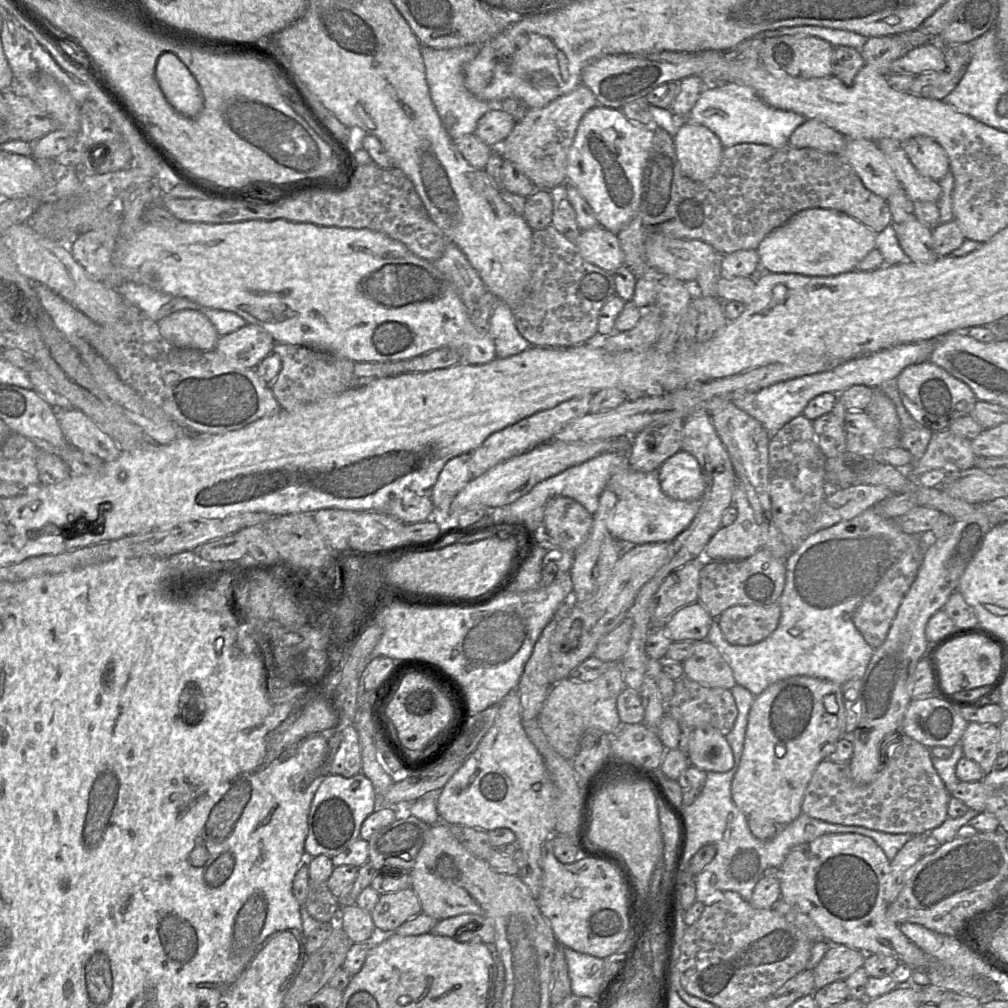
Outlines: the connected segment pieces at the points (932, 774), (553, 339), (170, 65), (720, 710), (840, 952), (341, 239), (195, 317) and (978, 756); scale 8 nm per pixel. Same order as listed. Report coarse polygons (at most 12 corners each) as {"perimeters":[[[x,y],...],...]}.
{"perimeters":[[[902,735],[868,785],[822,760],[801,811],[928,834],[951,793],[930,748]],[[552,225],[533,231],[531,291],[512,308],[533,346],[598,334],[613,274]],[[162,54],[155,77],[184,117],[203,109],[202,91],[184,63]],[[675,681],[666,712],[726,736],[738,710],[731,690]],[[831,945],[812,970],[815,990],[847,979],[866,953]],[[144,224],[116,284],[353,362],[496,358],[434,262],[369,229]],[[184,309],[158,321],[179,348],[211,350],[219,335],[202,313]],[[968,723],[963,757],[987,775],[1000,755],[998,725]]]}

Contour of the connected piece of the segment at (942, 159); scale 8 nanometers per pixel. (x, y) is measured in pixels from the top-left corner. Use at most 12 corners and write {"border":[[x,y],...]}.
{"border":[[930,137],[903,148],[925,177],[940,181],[950,171],[945,150]]}

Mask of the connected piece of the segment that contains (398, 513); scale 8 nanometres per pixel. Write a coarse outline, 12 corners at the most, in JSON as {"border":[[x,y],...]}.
{"border":[[430,497],[391,498],[387,513],[404,523],[432,518]]}

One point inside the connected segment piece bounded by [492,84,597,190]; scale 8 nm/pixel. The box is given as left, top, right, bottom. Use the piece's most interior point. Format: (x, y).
(538, 145)

